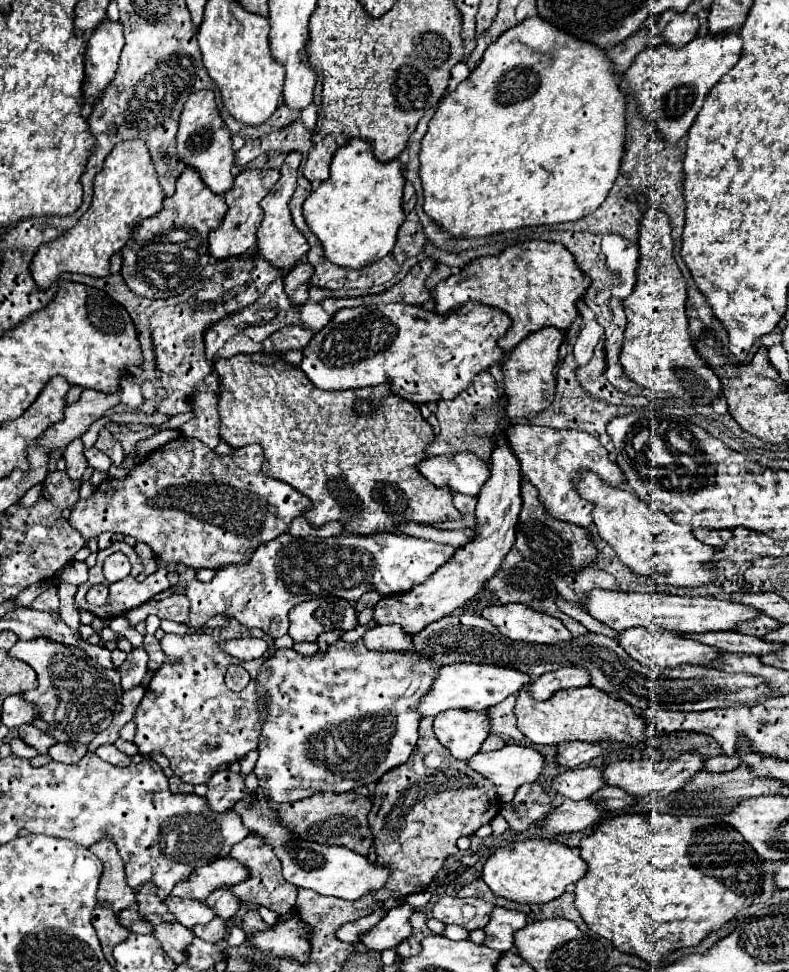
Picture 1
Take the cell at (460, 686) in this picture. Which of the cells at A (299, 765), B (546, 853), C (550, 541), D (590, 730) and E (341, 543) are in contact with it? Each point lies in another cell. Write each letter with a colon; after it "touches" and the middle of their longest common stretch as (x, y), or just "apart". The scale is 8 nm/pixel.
A: touches (425, 693)
B: apart
C: apart
D: touches (522, 687)
E: apart

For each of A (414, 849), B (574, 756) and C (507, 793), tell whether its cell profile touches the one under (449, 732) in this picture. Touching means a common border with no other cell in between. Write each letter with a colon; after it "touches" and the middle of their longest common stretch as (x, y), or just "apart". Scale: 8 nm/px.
A: touches (445, 745)
B: apart
C: touches (473, 755)

